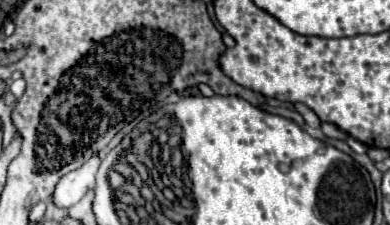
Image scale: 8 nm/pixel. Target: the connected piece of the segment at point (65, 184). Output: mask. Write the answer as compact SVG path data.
M93 155L81 169L71 171L63 179L59 179L59 183L51 195L51 201L61 209L75 205L85 195L85 191L95 187L95 173L99 169L99 163L101 163L101 159L97 155Z

